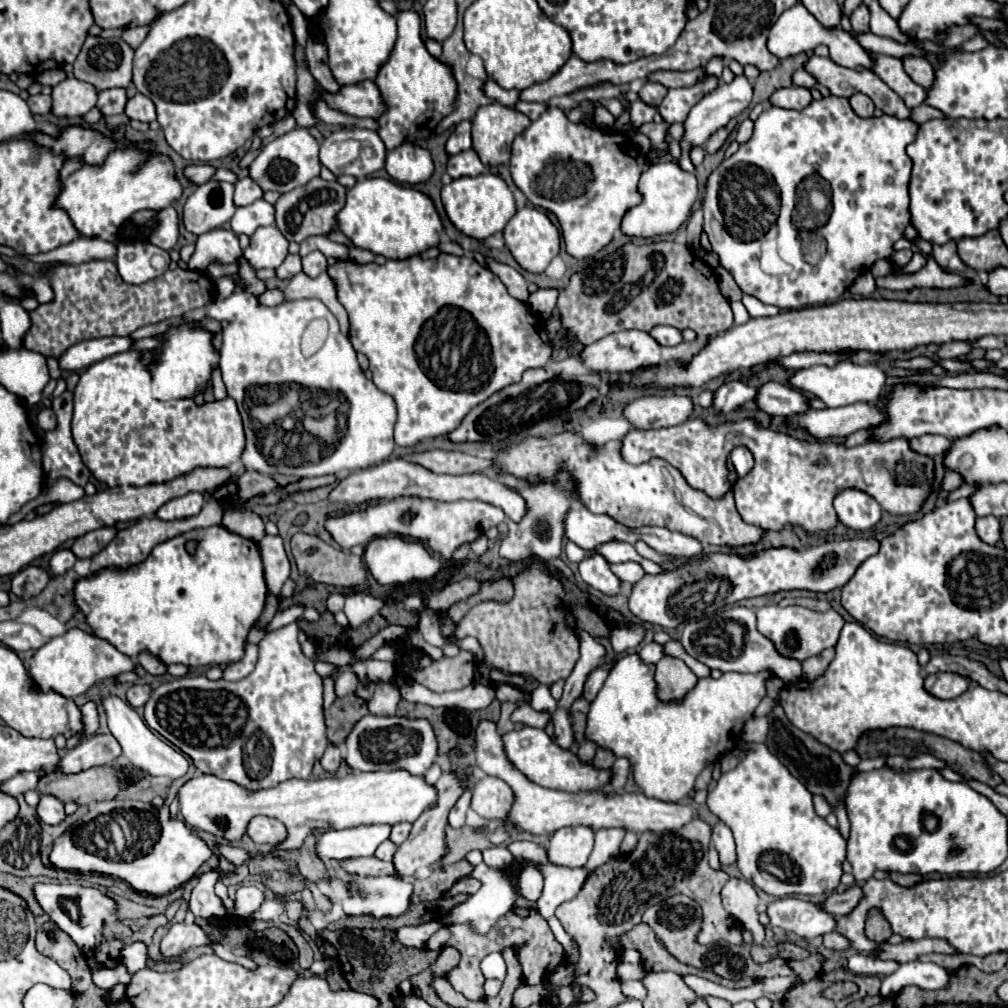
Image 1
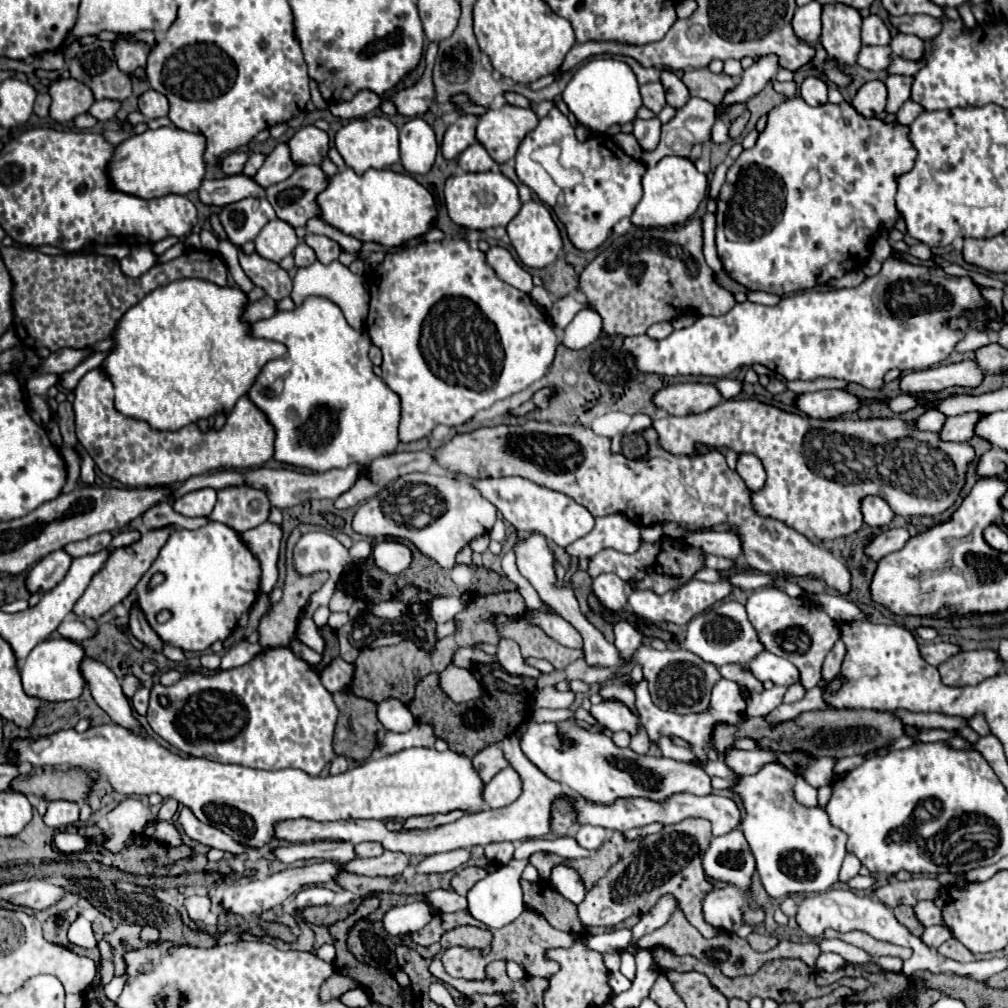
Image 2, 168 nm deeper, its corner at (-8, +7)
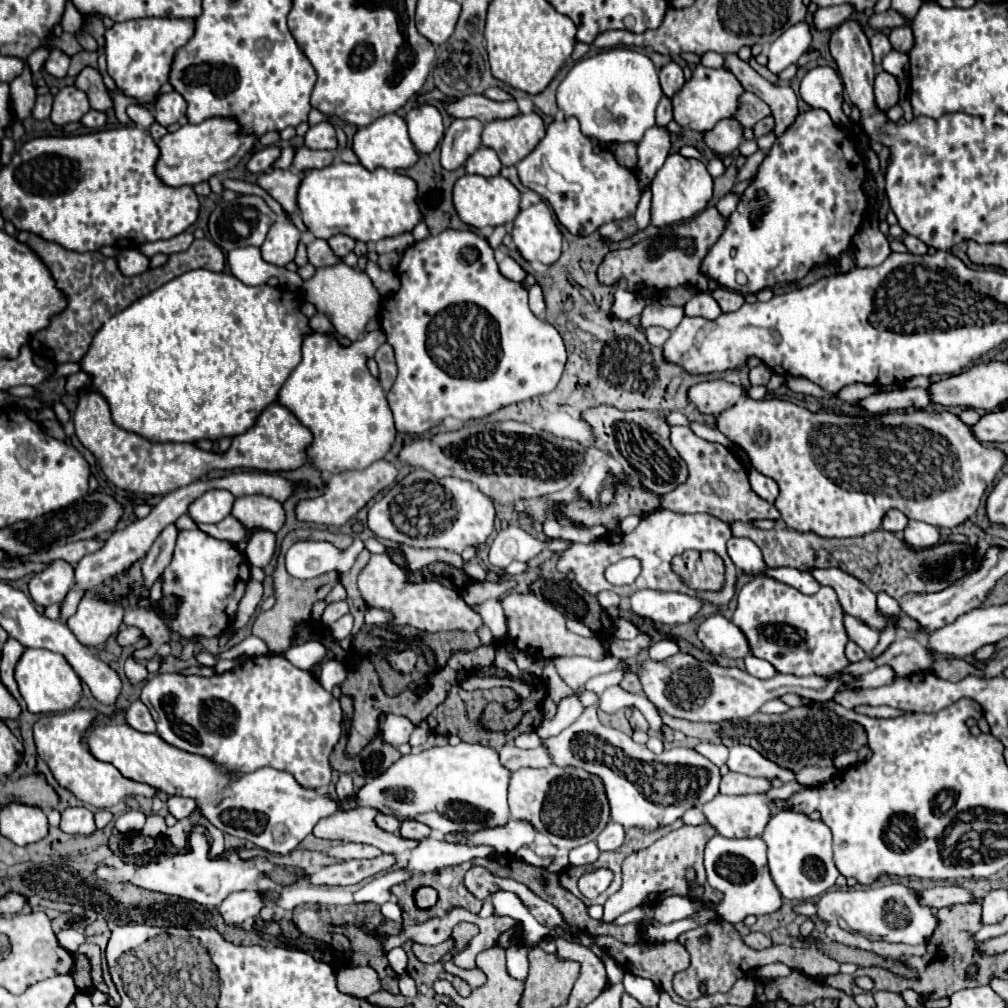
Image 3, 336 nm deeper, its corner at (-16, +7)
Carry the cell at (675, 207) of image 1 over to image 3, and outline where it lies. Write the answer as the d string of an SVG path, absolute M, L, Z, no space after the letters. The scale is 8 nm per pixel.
M672 153L652 181L652 225L664 227L692 219L706 207L710 197L712 197L712 177L704 167L704 163L698 159L686 159L680 153Z

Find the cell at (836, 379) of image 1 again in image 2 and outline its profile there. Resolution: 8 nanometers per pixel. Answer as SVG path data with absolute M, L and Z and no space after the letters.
M962 361L962 363L938 365L922 371L910 371L910 373L902 373L898 379L900 391L912 395L940 393L954 385L976 387L980 385L980 381L982 381L982 373L976 361Z

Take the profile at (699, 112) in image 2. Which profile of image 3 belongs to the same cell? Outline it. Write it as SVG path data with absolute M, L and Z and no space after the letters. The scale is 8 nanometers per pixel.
M722 119L712 131L704 133L706 145L720 157L736 151L742 139L744 139L744 129L736 119Z

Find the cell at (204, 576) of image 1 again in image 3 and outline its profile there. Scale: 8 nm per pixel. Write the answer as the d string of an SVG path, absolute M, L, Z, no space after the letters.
M198 529L180 531L174 559L164 569L164 595L174 595L180 599L178 617L166 621L182 637L198 635L222 635L232 625L238 601L244 595L244 587L250 579L250 569L246 557L228 541L218 541Z

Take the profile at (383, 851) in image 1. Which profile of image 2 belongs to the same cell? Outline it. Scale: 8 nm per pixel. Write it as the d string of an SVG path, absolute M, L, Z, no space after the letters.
M366 841L366 843L358 843L356 845L356 855L358 857L378 857L384 851L386 849L380 843L376 843L376 841Z

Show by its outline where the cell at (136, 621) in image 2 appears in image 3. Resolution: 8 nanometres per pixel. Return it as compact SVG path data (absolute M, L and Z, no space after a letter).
M174 523L168 525L158 535L158 539L152 543L152 547L148 549L148 553L144 557L144 563L142 563L142 573L144 573L146 587L152 587L152 583L160 577L160 573L164 571L164 567L172 561L178 533L180 531L178 531L178 527Z

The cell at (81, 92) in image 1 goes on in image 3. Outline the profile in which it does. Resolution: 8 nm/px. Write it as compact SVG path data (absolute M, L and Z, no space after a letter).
M64 87L54 97L54 107L50 119L54 125L66 125L72 121L80 121L84 113L88 113L88 97L76 87Z

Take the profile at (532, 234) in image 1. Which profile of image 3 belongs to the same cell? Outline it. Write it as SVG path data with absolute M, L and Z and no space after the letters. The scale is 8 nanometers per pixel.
M540 201L520 211L514 219L512 239L520 255L532 263L552 265L562 251L562 233L550 213L550 207Z

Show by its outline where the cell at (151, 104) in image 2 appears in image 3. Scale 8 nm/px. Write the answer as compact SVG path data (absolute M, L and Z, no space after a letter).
M178 91L164 93L154 105L154 115L156 115L156 121L164 127L172 123L184 123L186 99Z

